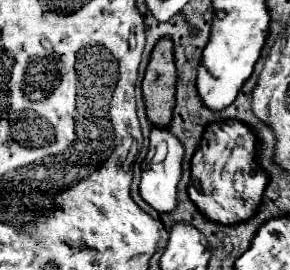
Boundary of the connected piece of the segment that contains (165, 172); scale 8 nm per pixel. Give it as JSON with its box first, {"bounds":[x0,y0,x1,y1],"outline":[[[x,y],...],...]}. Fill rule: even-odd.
{"bounds":[140,129,182,213],"outline":[[[152,129],[150,141],[166,141],[168,155],[162,163],[144,161],[142,181],[140,181],[140,197],[158,213],[172,213],[176,209],[176,185],[182,173],[182,143],[168,129]]]}

